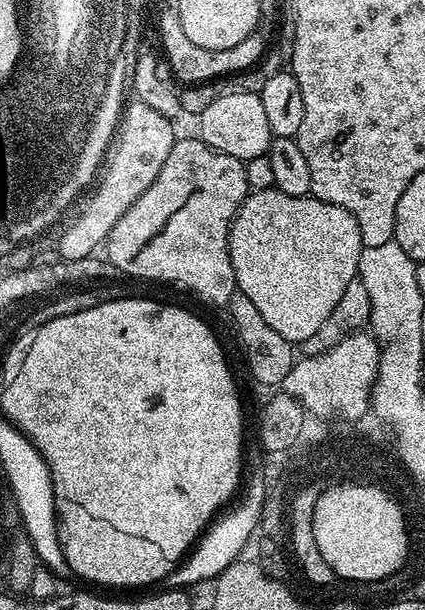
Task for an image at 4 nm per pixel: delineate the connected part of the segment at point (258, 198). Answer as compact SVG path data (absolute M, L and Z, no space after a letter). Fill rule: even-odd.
M276 188L250 192L229 224L229 254L239 292L255 303L259 315L263 315L283 339L294 343L311 339L311 335L323 327L327 315L335 311L335 303L339 303L343 291L347 291L347 283L358 276L362 248L359 223L343 211L343 207L323 203L312 195L285 195Z

